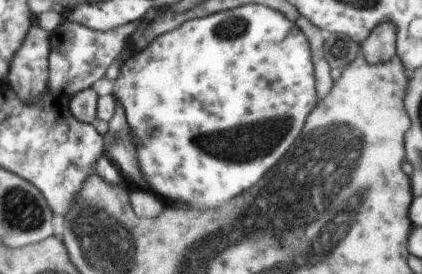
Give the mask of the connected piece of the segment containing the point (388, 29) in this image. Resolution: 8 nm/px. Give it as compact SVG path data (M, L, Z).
M382 21L361 42L361 49L365 61L371 66L386 62L395 54L395 26L390 21Z

